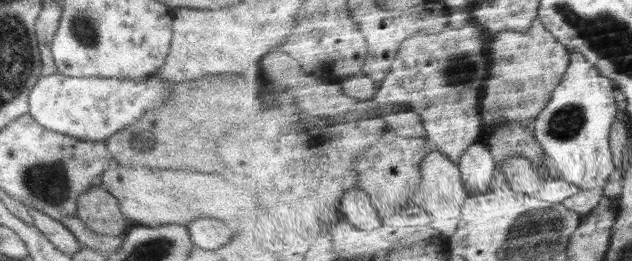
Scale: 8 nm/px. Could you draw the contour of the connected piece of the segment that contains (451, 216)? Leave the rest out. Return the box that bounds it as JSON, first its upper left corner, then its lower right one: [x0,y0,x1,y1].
[419,150,469,238]

